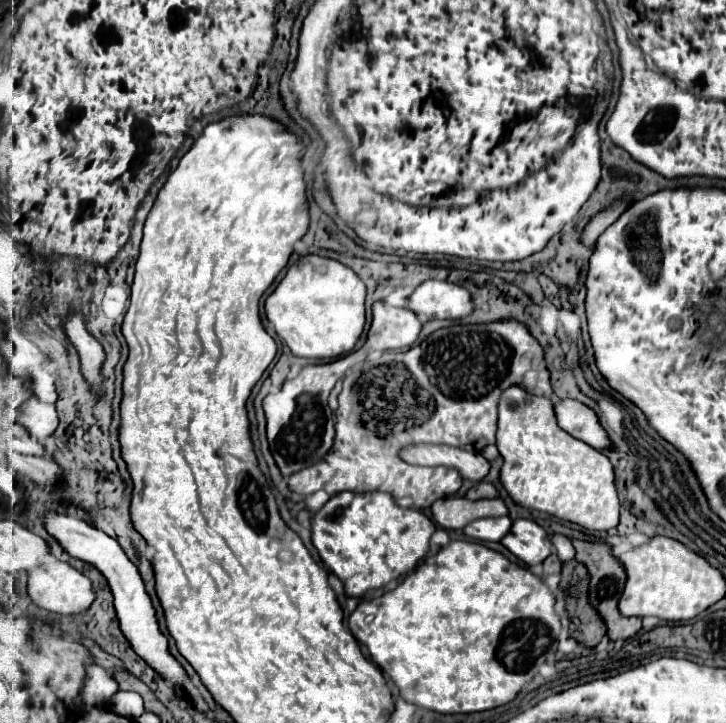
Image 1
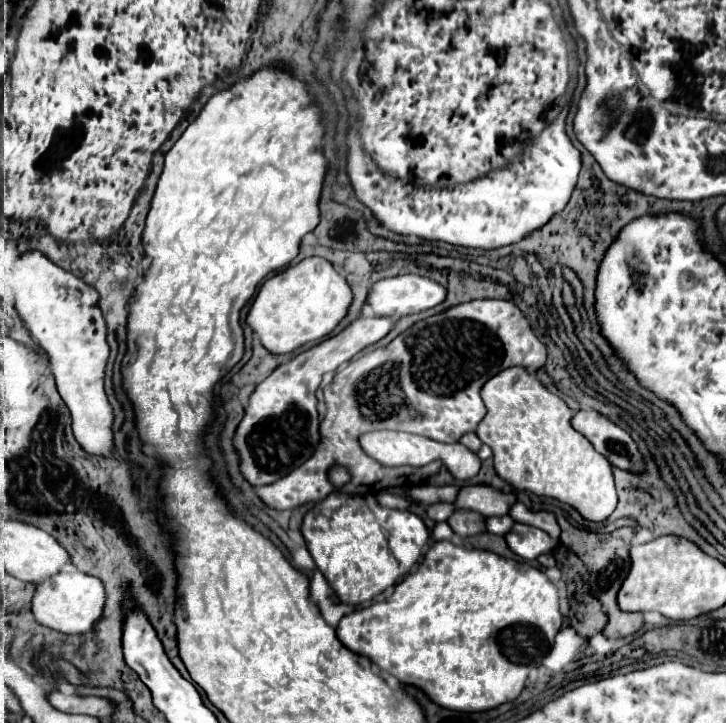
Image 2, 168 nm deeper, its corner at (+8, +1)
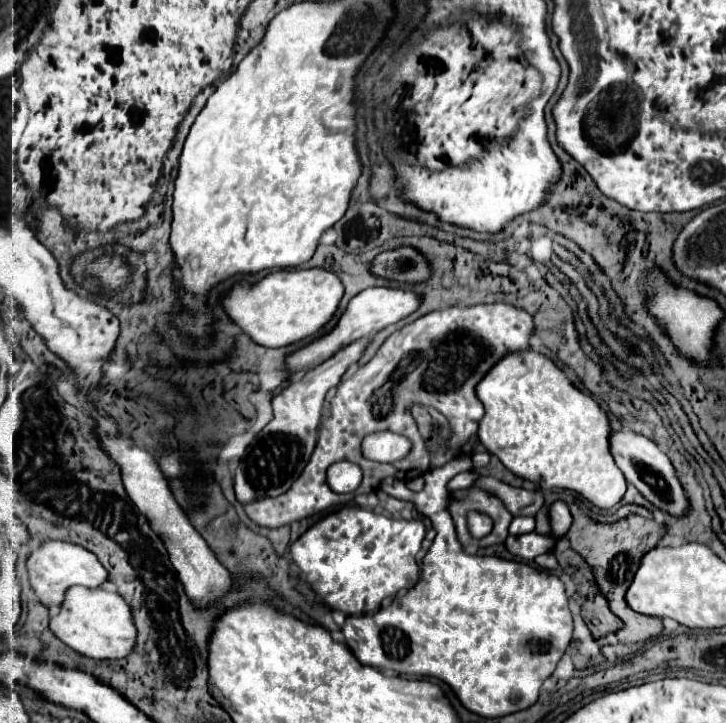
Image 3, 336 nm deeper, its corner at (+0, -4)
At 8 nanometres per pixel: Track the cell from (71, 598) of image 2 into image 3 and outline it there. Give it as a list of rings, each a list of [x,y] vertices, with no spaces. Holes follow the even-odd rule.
[[[72,586],[66,592],[66,598],[60,604],[58,612],[52,612],[50,616],[50,630],[76,652],[96,660],[124,658],[136,642],[136,626],[132,622],[130,606],[118,592],[104,588]]]

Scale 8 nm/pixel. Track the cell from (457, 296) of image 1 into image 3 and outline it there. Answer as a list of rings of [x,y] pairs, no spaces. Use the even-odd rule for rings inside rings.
[[[386,286],[366,288],[364,292],[360,292],[358,296],[354,296],[354,298],[350,300],[346,312],[342,314],[342,318],[340,318],[340,322],[336,324],[336,328],[334,328],[330,334],[326,334],[326,336],[314,340],[312,344],[304,346],[304,348],[298,350],[296,354],[288,356],[288,358],[286,358],[286,368],[288,368],[290,372],[306,372],[308,368],[312,368],[312,366],[328,360],[334,352],[338,352],[340,348],[348,346],[350,342],[360,340],[360,338],[364,338],[364,336],[374,336],[374,334],[378,334],[380,330],[384,330],[386,326],[390,326],[390,324],[394,324],[394,322],[398,322],[398,320],[404,320],[406,316],[414,314],[414,312],[420,308],[420,304],[422,304],[422,296],[416,294],[416,292],[412,292],[412,290],[386,288]]]

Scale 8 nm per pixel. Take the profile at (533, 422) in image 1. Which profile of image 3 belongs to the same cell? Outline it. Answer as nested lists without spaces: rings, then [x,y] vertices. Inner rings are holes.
[[[528,350],[528,352],[520,352],[520,354],[508,354],[508,358],[502,358],[488,374],[486,378],[480,382],[480,386],[476,388],[476,394],[480,398],[480,402],[484,404],[486,408],[486,414],[482,418],[482,424],[480,424],[480,430],[478,430],[478,438],[480,438],[480,444],[494,456],[500,458],[500,462],[516,476],[524,478],[524,480],[530,480],[530,482],[538,482],[542,484],[544,482],[544,488],[564,488],[564,490],[572,490],[572,492],[578,492],[580,496],[584,496],[588,502],[592,502],[594,506],[602,508],[602,510],[608,510],[612,506],[616,506],[622,498],[624,498],[624,492],[626,492],[626,478],[624,474],[618,470],[618,466],[614,464],[612,456],[610,456],[610,450],[608,450],[608,434],[610,434],[610,428],[608,428],[608,416],[600,410],[600,406],[586,394],[582,394],[578,388],[574,388],[568,378],[564,376],[564,372],[552,362],[548,360],[546,356],[534,352],[534,350]]]

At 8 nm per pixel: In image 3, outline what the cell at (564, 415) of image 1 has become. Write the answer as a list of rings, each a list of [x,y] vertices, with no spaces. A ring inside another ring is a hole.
[[[630,430],[610,432],[610,450],[612,450],[612,458],[614,458],[616,466],[620,466],[624,478],[630,484],[634,484],[646,500],[650,500],[656,508],[660,508],[668,514],[674,514],[674,516],[680,516],[686,512],[688,500],[676,478],[676,472],[668,460],[668,456],[664,452],[660,452],[658,446],[650,438],[630,432]]]

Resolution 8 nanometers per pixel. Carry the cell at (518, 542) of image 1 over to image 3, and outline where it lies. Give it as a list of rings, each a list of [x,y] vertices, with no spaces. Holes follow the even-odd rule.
[[[528,532],[520,536],[508,536],[506,538],[506,548],[514,556],[520,556],[524,560],[534,560],[540,554],[546,554],[554,548],[556,538],[548,534],[538,534],[538,532]]]

